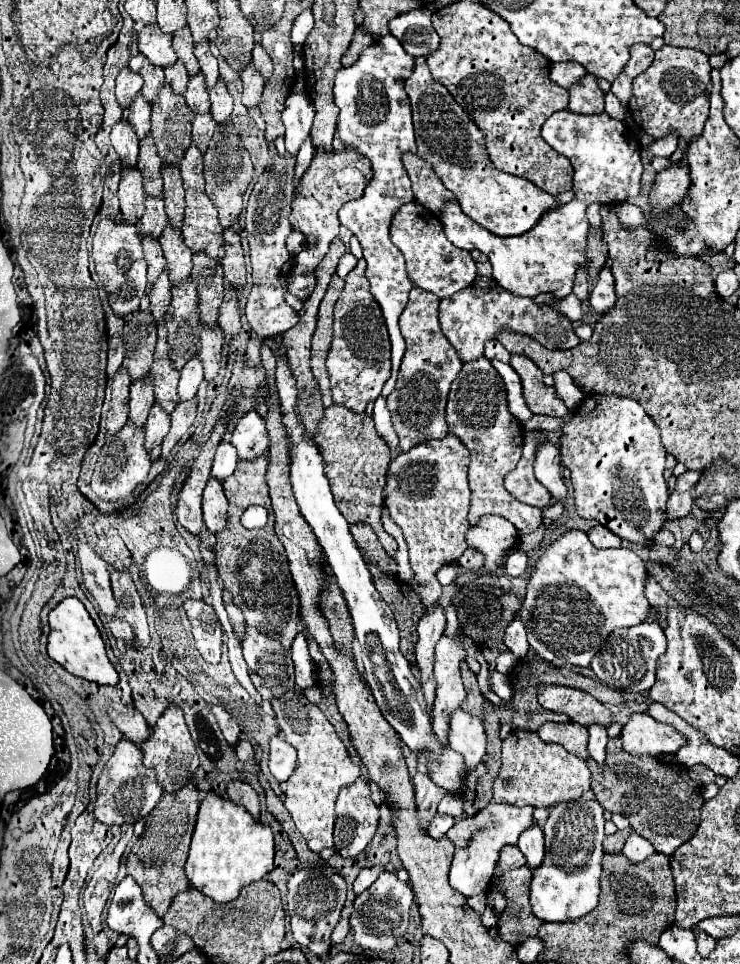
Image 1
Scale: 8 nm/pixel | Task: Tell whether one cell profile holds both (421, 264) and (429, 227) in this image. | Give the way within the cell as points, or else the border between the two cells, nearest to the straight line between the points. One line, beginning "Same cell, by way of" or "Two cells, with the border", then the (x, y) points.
Same cell, by way of (419, 256)

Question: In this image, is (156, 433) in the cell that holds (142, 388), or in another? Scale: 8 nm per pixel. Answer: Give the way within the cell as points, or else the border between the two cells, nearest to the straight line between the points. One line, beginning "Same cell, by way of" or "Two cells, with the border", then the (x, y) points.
Two cells, with the border (144, 429), (147, 417), (149, 416), (150, 410), (152, 409), (152, 406), (155, 403)

